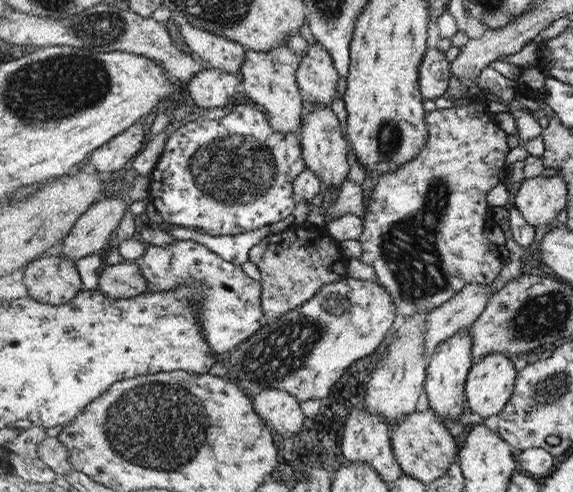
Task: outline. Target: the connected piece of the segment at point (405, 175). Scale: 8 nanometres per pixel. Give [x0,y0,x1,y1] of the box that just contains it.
[359,96,508,316]

